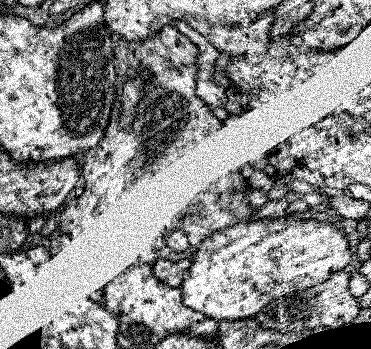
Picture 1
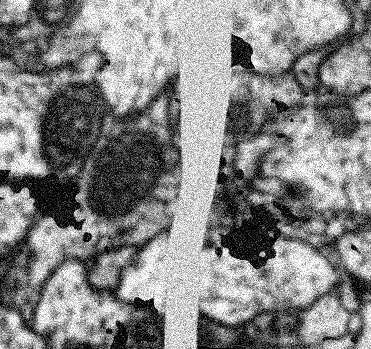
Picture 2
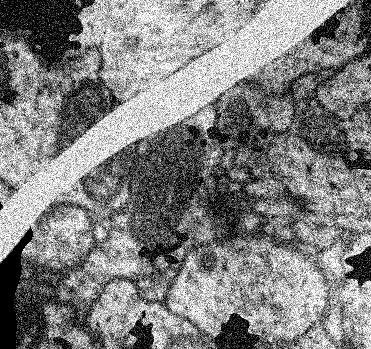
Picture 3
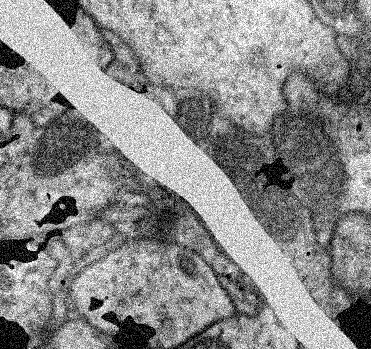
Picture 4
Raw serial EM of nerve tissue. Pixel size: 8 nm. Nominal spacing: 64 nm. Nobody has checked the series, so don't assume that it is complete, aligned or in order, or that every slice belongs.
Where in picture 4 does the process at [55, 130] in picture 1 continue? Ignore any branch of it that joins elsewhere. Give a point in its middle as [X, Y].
[370, 158]

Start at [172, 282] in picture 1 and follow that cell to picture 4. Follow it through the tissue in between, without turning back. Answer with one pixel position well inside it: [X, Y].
[246, 302]

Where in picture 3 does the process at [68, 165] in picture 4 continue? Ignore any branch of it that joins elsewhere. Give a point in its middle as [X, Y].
[332, 165]

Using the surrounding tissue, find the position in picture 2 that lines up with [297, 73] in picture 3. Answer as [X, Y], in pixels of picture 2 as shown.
[292, 60]

